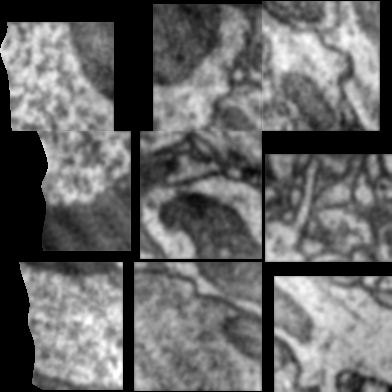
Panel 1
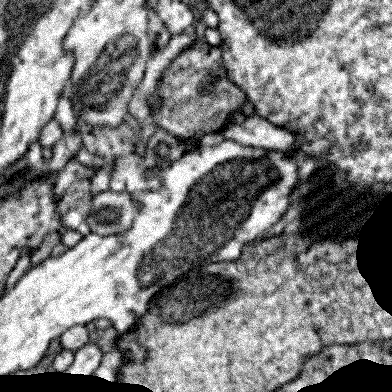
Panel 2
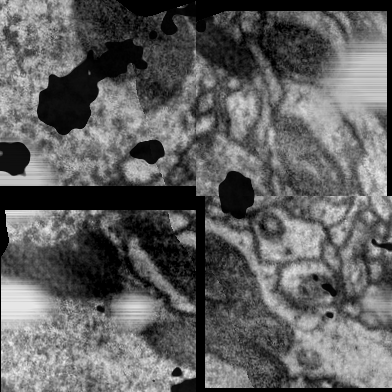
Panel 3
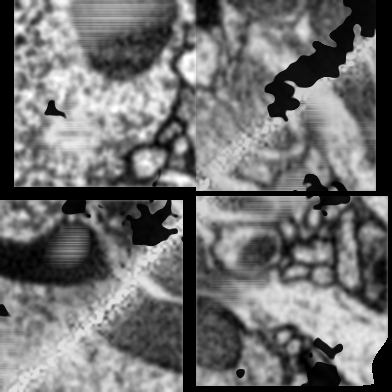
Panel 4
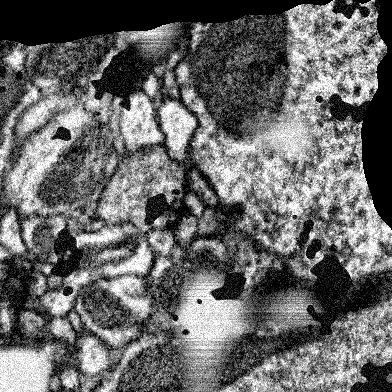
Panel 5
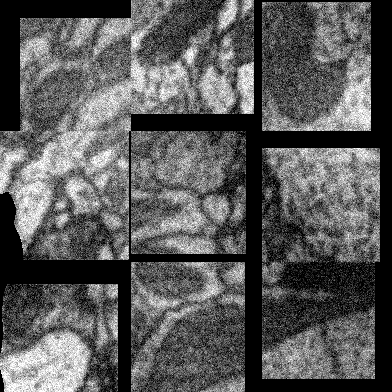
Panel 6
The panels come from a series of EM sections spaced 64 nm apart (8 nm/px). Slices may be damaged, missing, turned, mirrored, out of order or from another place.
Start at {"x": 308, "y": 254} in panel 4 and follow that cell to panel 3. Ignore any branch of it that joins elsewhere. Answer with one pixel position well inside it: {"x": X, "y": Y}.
{"x": 371, "y": 299}

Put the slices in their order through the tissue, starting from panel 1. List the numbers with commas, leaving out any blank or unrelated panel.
1, 2, 3, 4, 5, 6

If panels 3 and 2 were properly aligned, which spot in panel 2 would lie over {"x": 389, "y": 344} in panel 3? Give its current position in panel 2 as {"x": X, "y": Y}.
{"x": 40, "y": 273}

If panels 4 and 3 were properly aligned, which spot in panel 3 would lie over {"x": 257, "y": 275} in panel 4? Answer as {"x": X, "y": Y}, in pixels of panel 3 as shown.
{"x": 307, "y": 313}

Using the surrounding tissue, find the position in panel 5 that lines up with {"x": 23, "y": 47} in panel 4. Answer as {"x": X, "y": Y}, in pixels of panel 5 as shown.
{"x": 347, "y": 95}

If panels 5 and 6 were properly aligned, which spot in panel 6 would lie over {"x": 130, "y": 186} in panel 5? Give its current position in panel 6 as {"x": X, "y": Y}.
{"x": 192, "y": 146}

